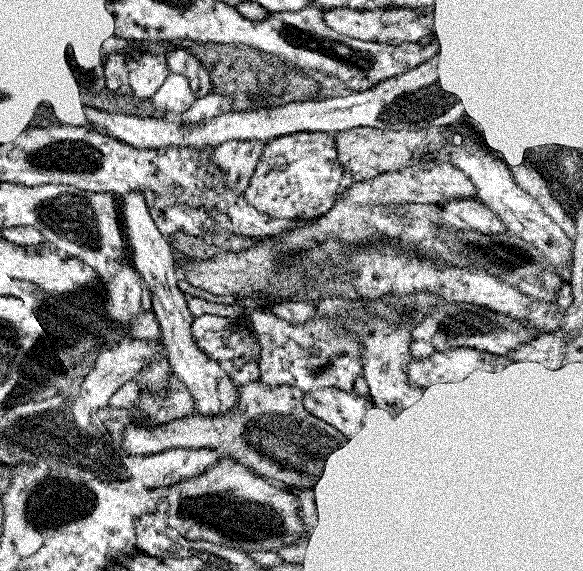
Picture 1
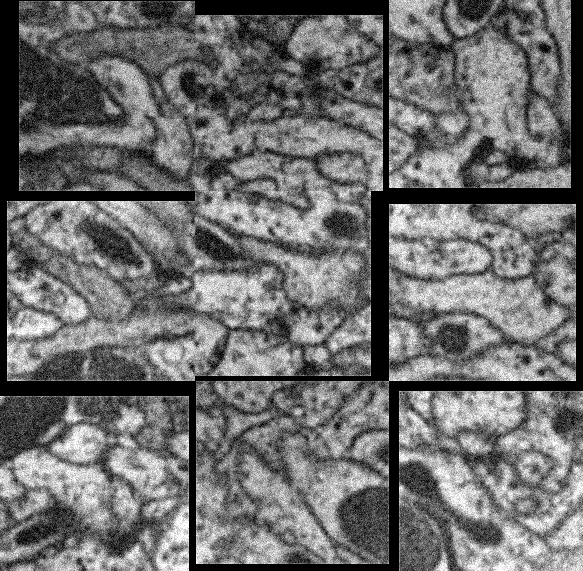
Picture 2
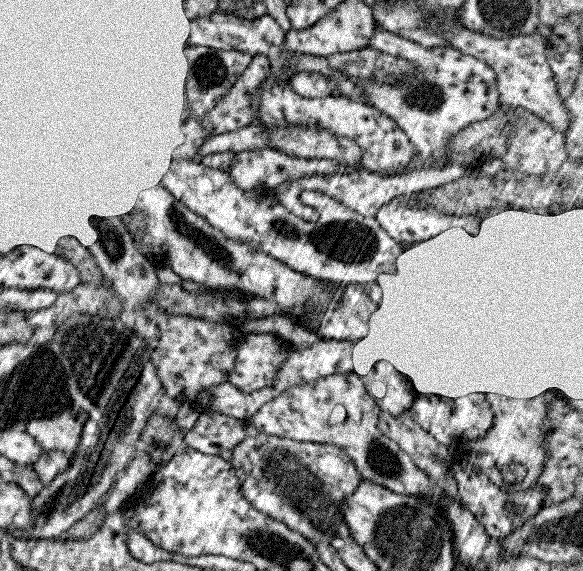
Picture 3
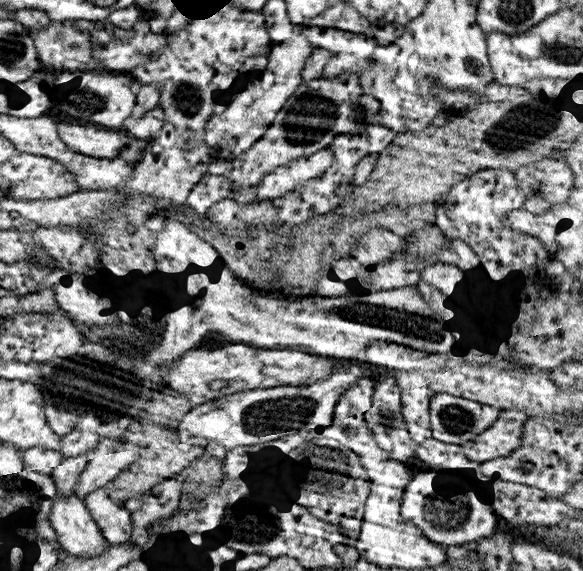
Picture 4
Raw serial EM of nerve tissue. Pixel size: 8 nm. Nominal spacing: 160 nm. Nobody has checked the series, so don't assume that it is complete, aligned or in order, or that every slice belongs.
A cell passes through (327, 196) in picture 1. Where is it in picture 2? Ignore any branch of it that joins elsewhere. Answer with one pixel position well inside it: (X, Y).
(299, 189)

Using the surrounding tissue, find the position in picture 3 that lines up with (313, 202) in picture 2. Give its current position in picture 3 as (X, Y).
(312, 210)

